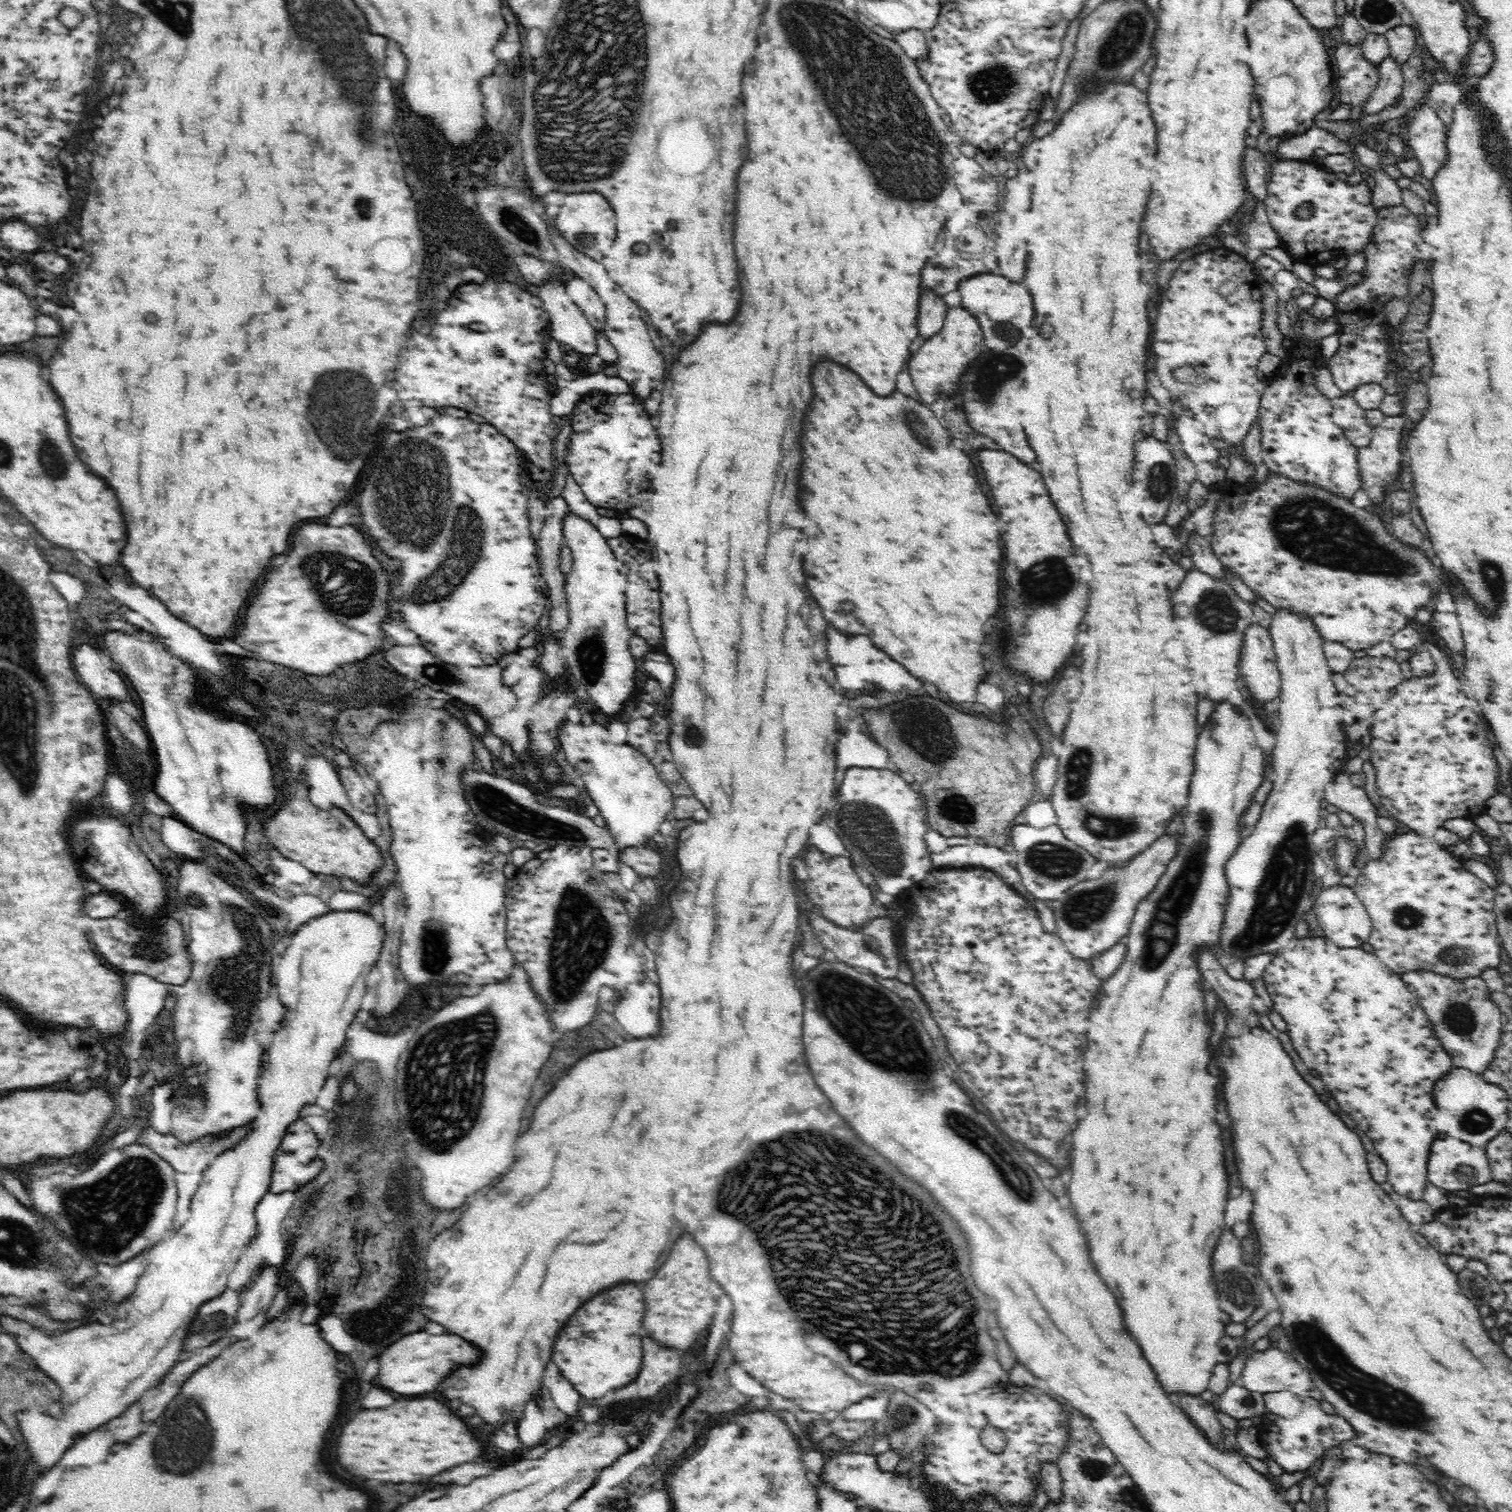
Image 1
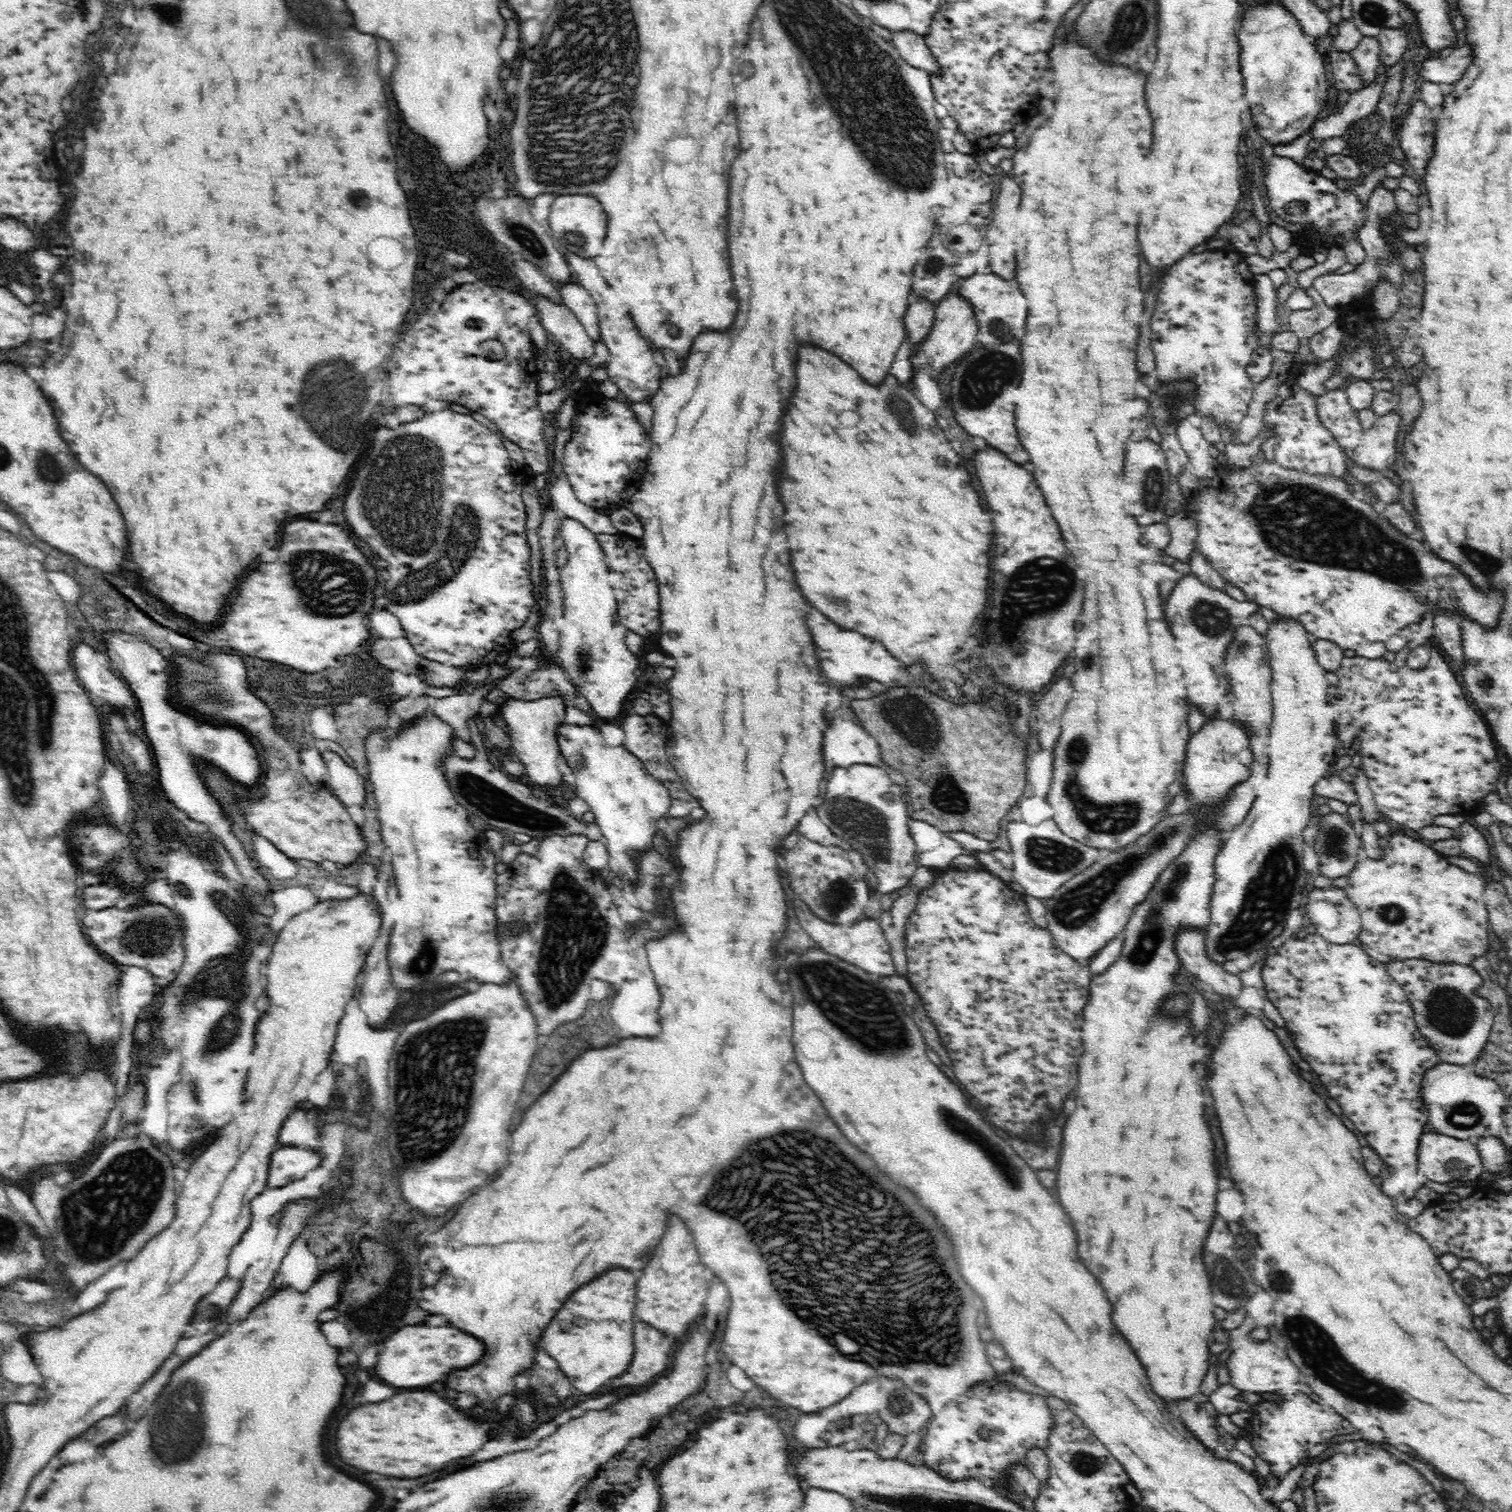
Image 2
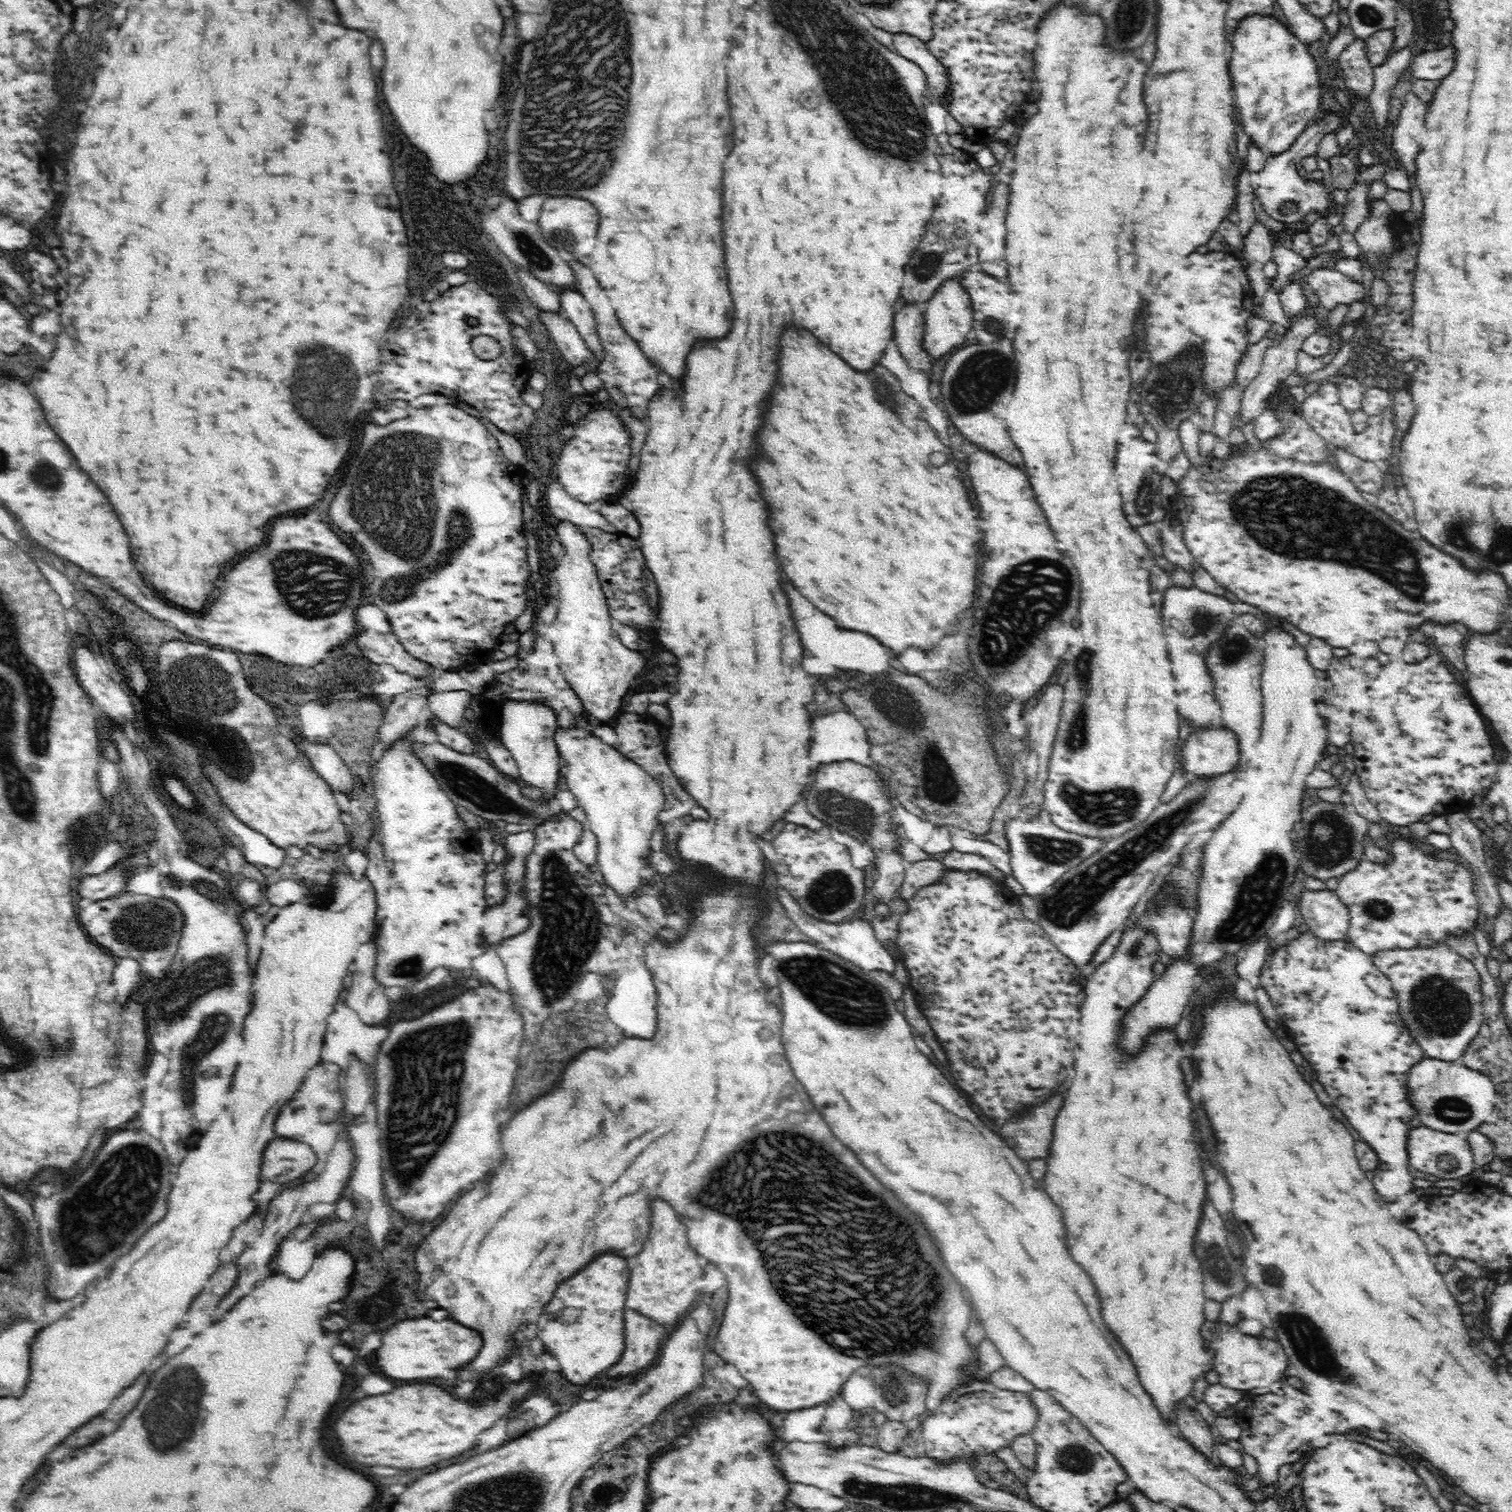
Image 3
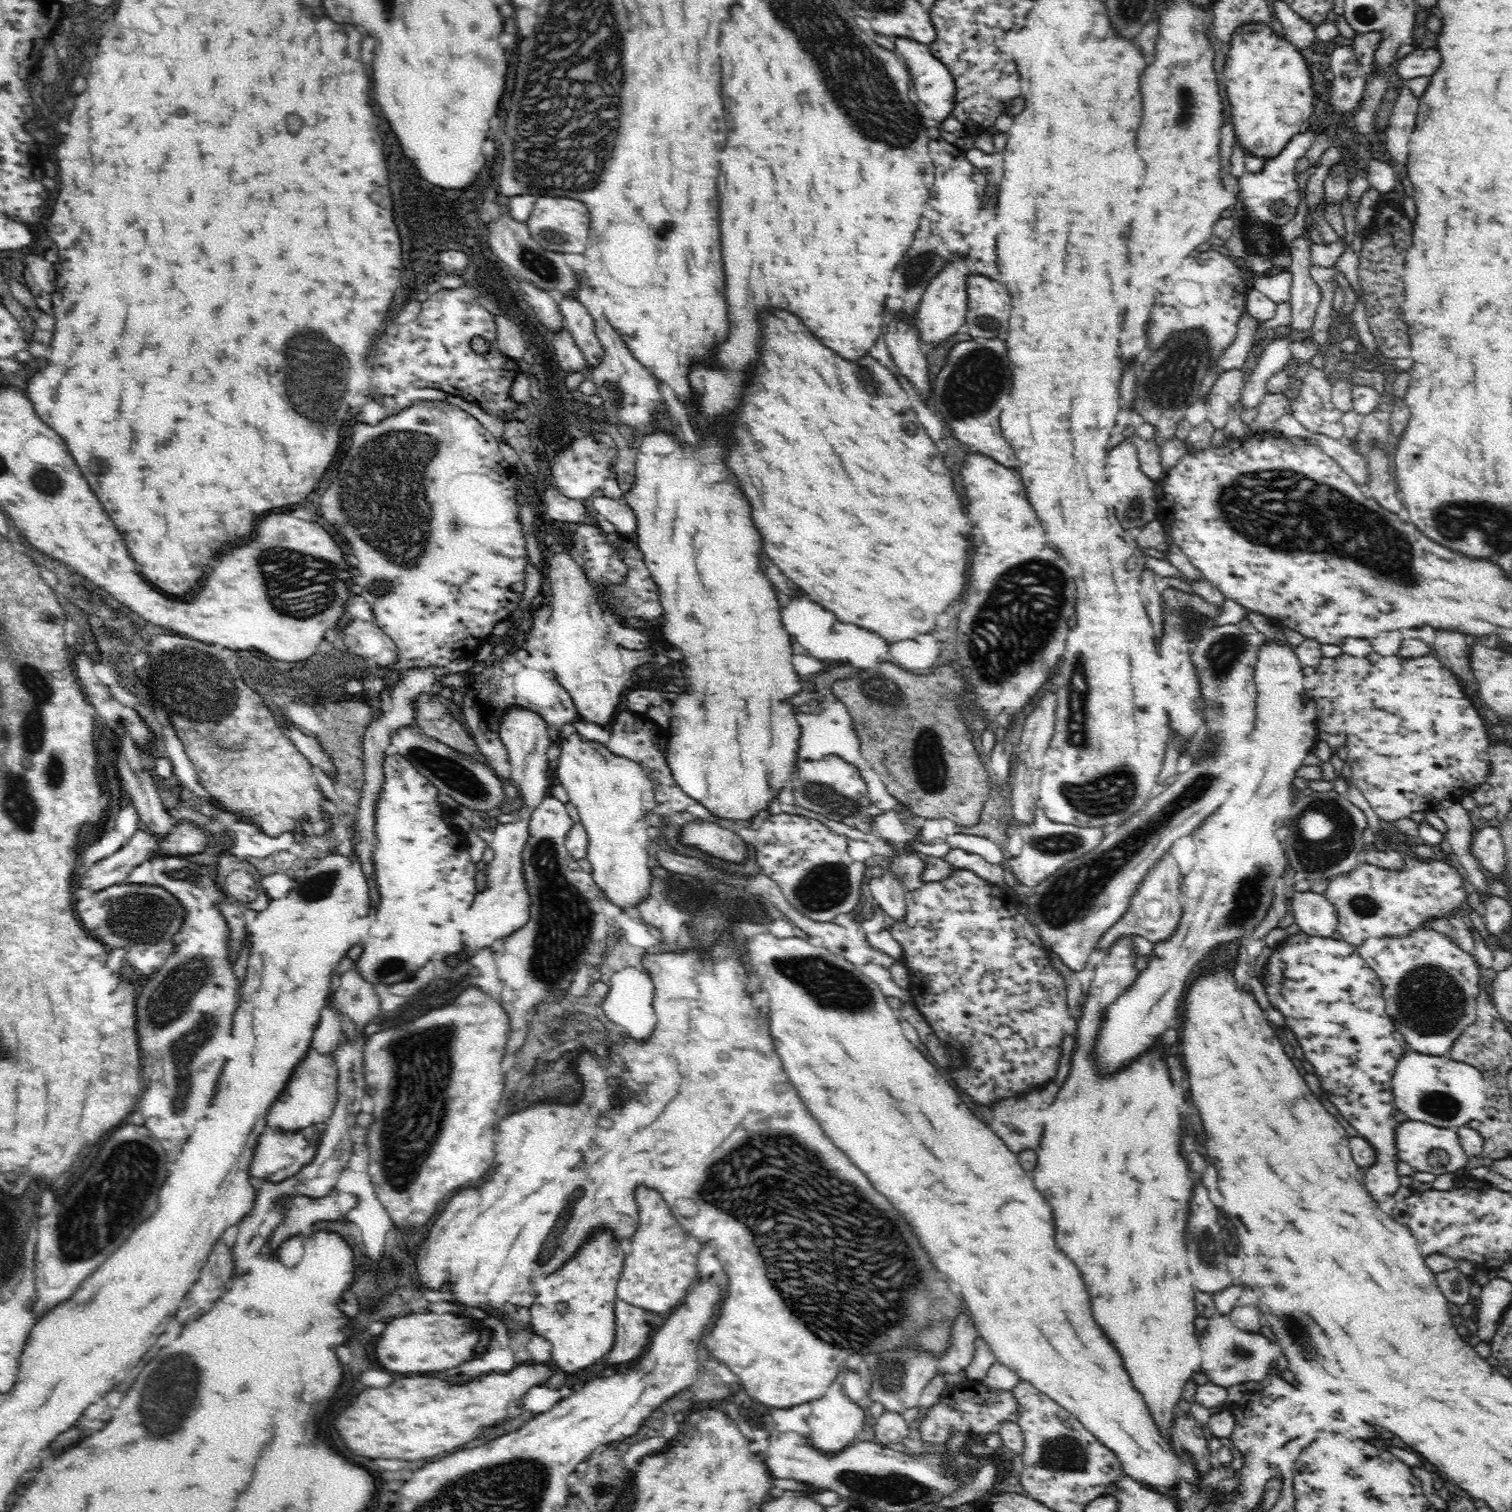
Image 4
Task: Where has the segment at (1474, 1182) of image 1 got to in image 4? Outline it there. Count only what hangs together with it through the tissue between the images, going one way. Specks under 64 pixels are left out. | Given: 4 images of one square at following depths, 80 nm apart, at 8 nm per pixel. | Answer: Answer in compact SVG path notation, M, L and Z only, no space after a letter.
M1405 1117L1397 1124L1395 1131L1395 1146L1397 1146L1399 1160L1410 1164L1419 1172L1430 1172L1435 1175L1455 1174L1464 1170L1468 1164L1468 1156L1456 1131L1449 1128L1438 1128L1424 1121L1412 1121Z

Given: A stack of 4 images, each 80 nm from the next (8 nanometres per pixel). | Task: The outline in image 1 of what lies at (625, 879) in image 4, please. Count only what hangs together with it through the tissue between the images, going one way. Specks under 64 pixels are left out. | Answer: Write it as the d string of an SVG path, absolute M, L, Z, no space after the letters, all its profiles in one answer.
M565 721L556 735L559 749L576 770L578 778L584 780L586 790L608 822L608 830L618 842L618 848L646 846L648 838L659 831L660 824L670 814L674 803L673 792L649 758L628 743L613 743L608 728L602 724Z

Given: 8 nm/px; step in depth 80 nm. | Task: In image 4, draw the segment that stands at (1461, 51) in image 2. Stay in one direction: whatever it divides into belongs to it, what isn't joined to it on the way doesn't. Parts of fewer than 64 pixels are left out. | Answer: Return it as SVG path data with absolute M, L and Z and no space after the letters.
M1416 49L1400 62L1396 74L1405 80L1422 77L1431 79L1432 75L1442 66L1442 62L1444 59L1438 50Z

